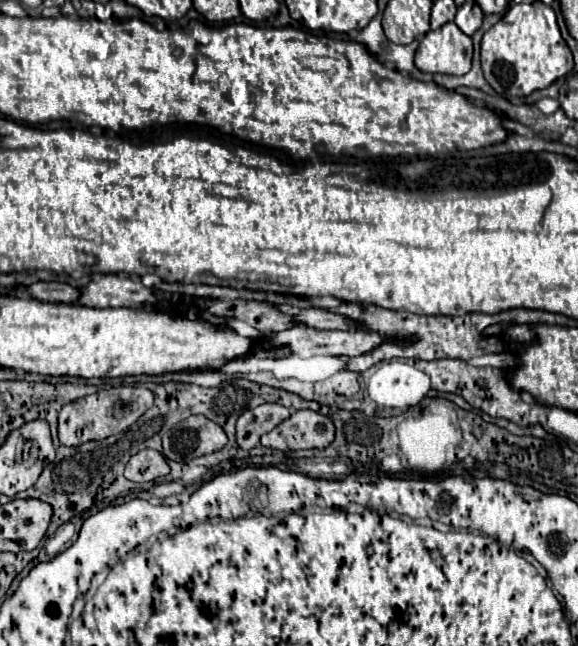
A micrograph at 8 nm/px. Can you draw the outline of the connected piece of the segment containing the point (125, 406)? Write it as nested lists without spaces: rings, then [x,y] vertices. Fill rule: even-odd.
[[[114,387],[102,389],[94,395],[86,395],[78,401],[72,401],[62,407],[58,413],[58,437],[62,445],[76,447],[88,441],[100,441],[112,433],[124,431],[128,425],[138,421],[138,415],[144,415],[154,404],[155,395],[146,387]]]

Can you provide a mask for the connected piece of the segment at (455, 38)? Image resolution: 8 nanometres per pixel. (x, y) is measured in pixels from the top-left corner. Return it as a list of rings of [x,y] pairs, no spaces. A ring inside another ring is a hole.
[[[446,23],[436,31],[428,31],[420,39],[416,67],[424,73],[466,75],[472,65],[472,39],[464,35],[456,23]]]

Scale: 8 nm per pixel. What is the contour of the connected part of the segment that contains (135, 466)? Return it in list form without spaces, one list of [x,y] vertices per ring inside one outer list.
[[[144,449],[130,457],[124,477],[130,481],[154,481],[158,477],[164,477],[170,473],[170,467],[162,453],[154,449]]]

